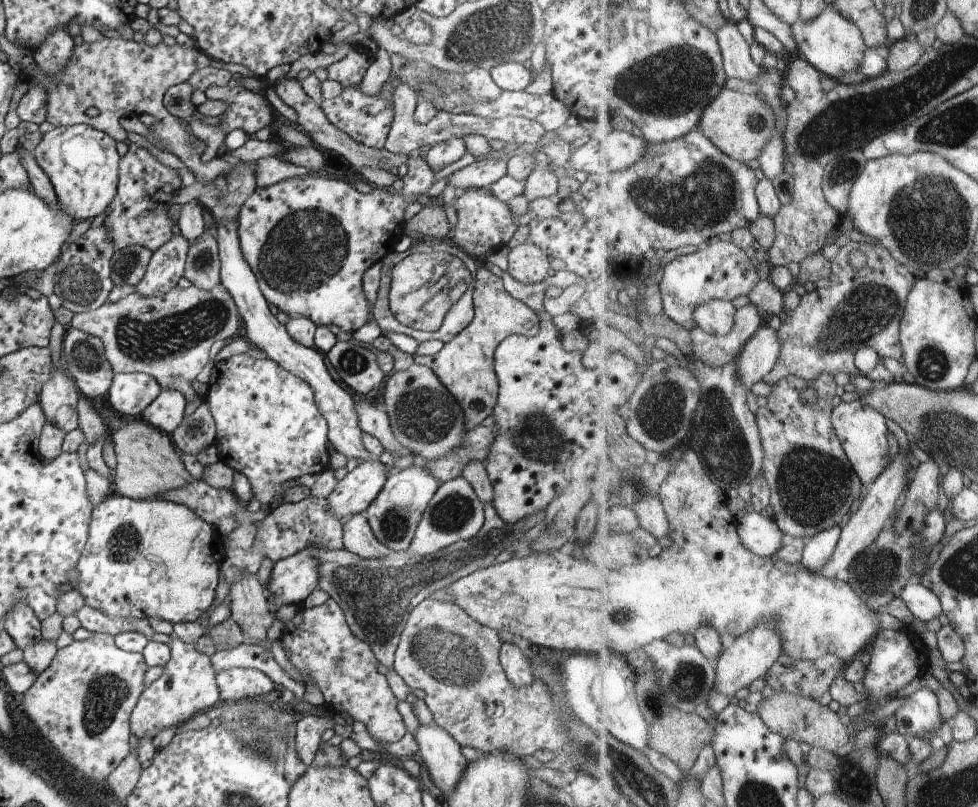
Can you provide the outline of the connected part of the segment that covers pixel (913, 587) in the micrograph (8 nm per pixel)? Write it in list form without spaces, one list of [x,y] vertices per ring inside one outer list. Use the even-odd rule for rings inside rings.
[[[919,580],[908,586],[902,598],[910,605],[914,614],[926,623],[940,618],[945,613],[942,597]]]

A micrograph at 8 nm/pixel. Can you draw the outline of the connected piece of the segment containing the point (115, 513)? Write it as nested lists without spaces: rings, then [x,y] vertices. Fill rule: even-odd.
[[[111,493],[91,512],[88,538],[77,564],[79,581],[76,589],[84,597],[85,605],[101,610],[112,618],[161,618],[176,624],[208,616],[207,634],[214,625],[231,616],[230,605],[223,602],[218,606],[214,602],[224,558],[222,550],[215,550],[214,531],[187,506],[163,498],[137,501]]]

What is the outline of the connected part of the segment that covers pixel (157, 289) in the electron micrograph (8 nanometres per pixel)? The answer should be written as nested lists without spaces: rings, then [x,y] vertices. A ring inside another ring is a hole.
[[[182,235],[173,236],[153,252],[142,280],[134,292],[145,297],[161,297],[177,286],[182,278],[189,249],[188,240]]]

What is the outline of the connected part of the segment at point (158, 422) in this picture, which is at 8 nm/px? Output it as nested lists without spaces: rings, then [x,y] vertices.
[[[163,390],[143,410],[140,418],[166,435],[171,435],[184,420],[186,397],[178,391]]]

